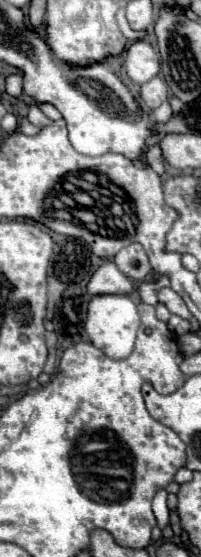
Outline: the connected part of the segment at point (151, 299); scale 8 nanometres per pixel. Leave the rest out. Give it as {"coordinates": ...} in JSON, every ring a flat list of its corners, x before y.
{"coordinates":[[162,276,162,278,158,278,158,280,142,282,142,284,138,286,138,294,140,294,140,298,142,298,146,304,156,306,156,302,158,302,158,298,156,298,158,288,162,288,164,284,168,284,168,278,166,278,166,276]]}

